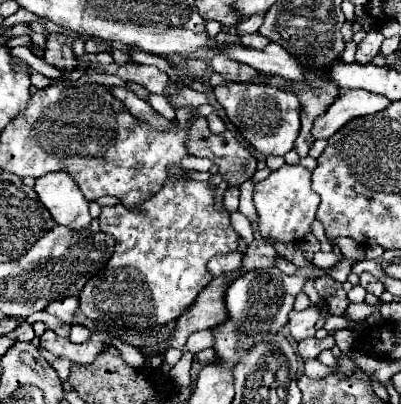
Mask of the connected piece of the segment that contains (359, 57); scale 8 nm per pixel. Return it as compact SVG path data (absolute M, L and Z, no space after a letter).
M368 30L366 38L358 44L356 52L356 62L358 64L370 64L372 58L380 52L380 44L384 40L384 34L380 30Z

